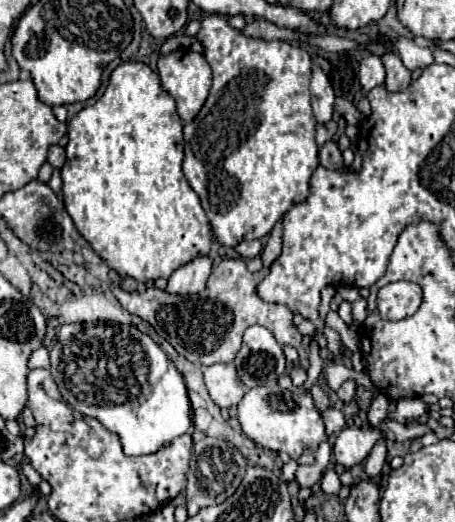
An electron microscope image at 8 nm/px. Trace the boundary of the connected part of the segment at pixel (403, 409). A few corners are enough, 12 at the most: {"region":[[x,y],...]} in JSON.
{"region":[[418,397],[398,401],[396,411],[388,419],[404,423],[406,415],[414,421],[426,413]]}

